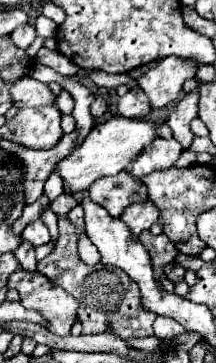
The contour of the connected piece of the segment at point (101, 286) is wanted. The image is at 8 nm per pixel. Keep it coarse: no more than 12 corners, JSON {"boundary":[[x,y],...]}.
{"boundary":[[60,217],[38,271],[78,301],[82,333],[154,335],[156,313],[122,269],[86,265]]}

